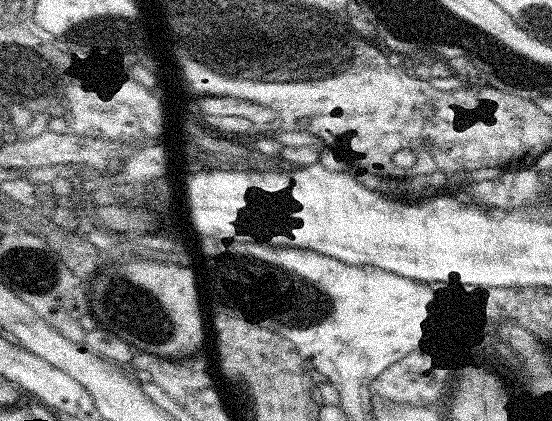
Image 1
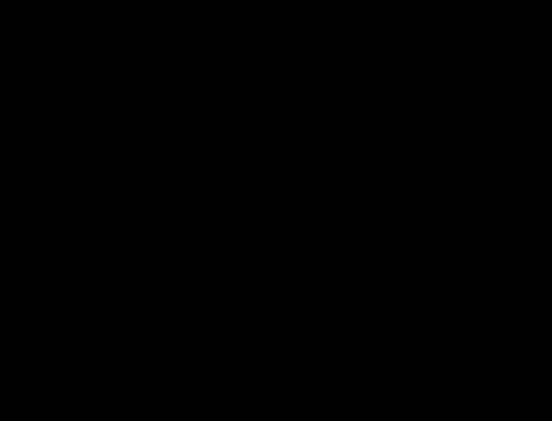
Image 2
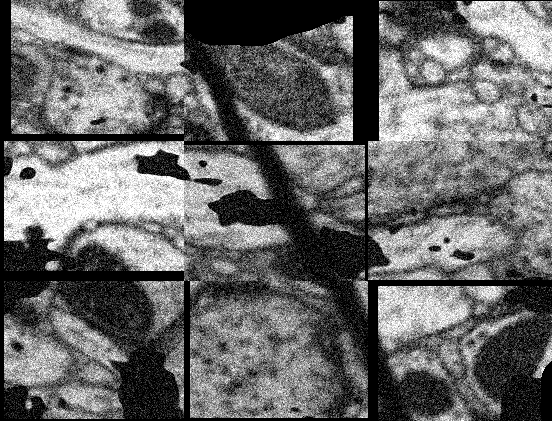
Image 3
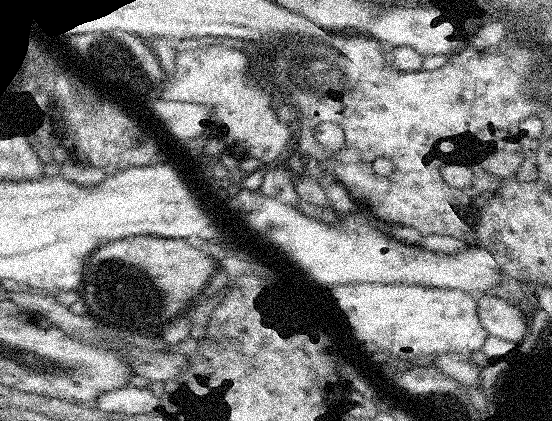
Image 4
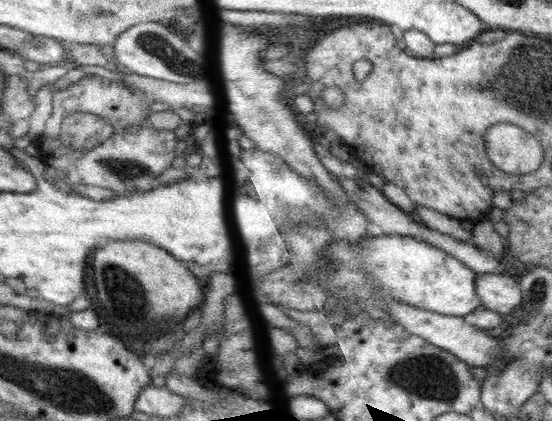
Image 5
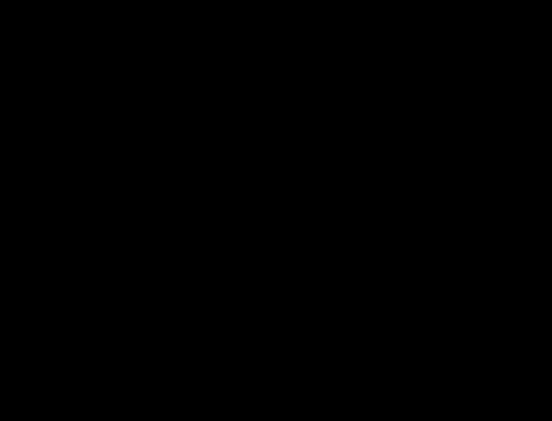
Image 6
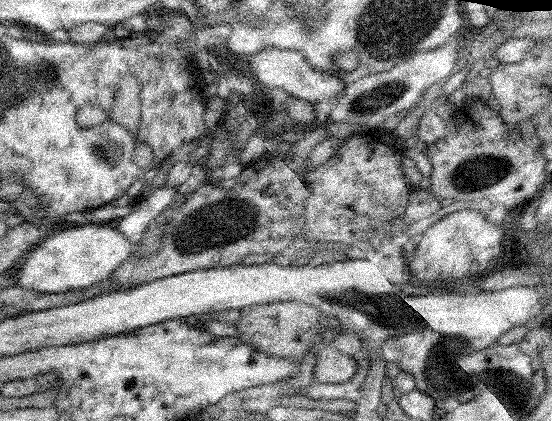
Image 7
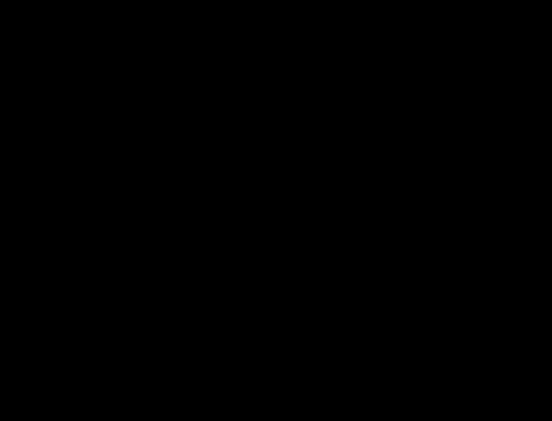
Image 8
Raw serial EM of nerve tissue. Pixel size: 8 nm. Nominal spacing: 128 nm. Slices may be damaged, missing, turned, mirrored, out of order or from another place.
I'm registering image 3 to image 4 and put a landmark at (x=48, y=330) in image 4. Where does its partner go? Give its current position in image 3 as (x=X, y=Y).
(x=30, y=318)

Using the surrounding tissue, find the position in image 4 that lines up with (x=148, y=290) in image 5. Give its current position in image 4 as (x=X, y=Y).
(x=146, y=267)

